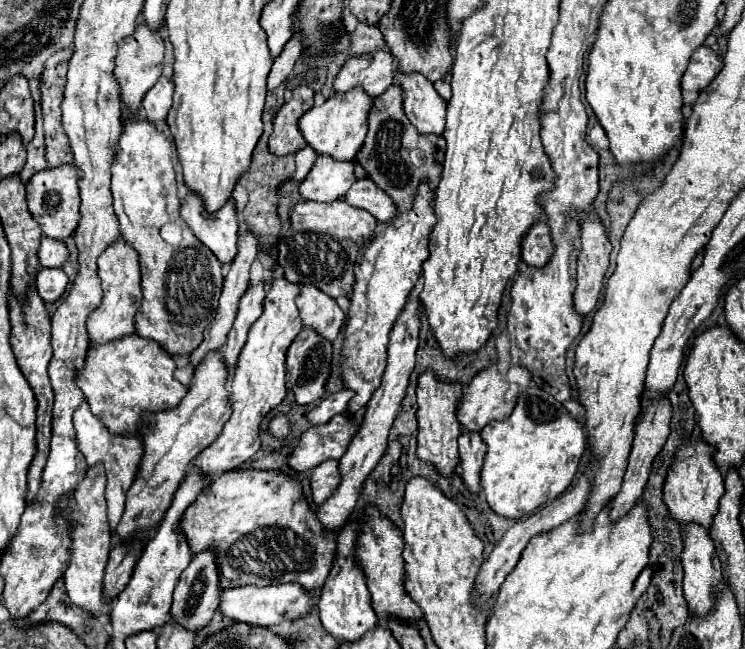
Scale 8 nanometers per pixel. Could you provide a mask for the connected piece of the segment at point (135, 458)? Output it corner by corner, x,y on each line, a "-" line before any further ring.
80,404
74,412
74,428
76,428
76,440
78,440
78,450
84,454
86,464
94,466
94,464
102,464
106,470
106,502
108,502
108,522
110,522
110,530
114,532
116,524
120,522
120,514
124,512
124,500
126,500
126,492
138,472
138,462
142,458
142,444
136,436
112,436
108,432
108,428
104,428
102,420
96,418
88,404

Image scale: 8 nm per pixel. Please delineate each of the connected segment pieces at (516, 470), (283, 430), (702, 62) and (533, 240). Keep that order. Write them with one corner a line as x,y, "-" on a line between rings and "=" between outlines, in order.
528,386
518,396
518,402
512,414
502,422
492,422
484,426
480,430
480,436
488,446
482,474
480,474
480,484
486,496
486,502
498,516
516,518
516,520
532,514
538,506
546,504
548,500
558,498
572,484
580,458
586,448
586,436
584,436
582,424
576,422
576,418
572,418
552,394
542,392
538,386
=
278,414
272,422
270,422
270,432
276,438
284,438
288,434
288,416
286,414
=
706,46
696,48
696,52
690,56
688,68
684,70
684,76
680,78
680,86
682,90
704,90
714,76
720,72
722,68
722,60
720,56
=
538,220
522,240
522,260
530,266
544,266
554,252
548,224

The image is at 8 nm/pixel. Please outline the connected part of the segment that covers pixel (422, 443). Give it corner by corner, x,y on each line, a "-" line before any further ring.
424,370
418,376
416,400
418,400
418,458
434,464
444,476
450,476
458,464
458,436
460,424
456,420
456,402
462,398
462,386
452,382
440,382
436,372

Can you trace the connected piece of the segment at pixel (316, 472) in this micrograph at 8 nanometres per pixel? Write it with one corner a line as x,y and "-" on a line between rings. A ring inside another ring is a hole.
326,460
320,466
310,470
310,490
312,490
312,504
322,504
340,484
338,474
338,460

